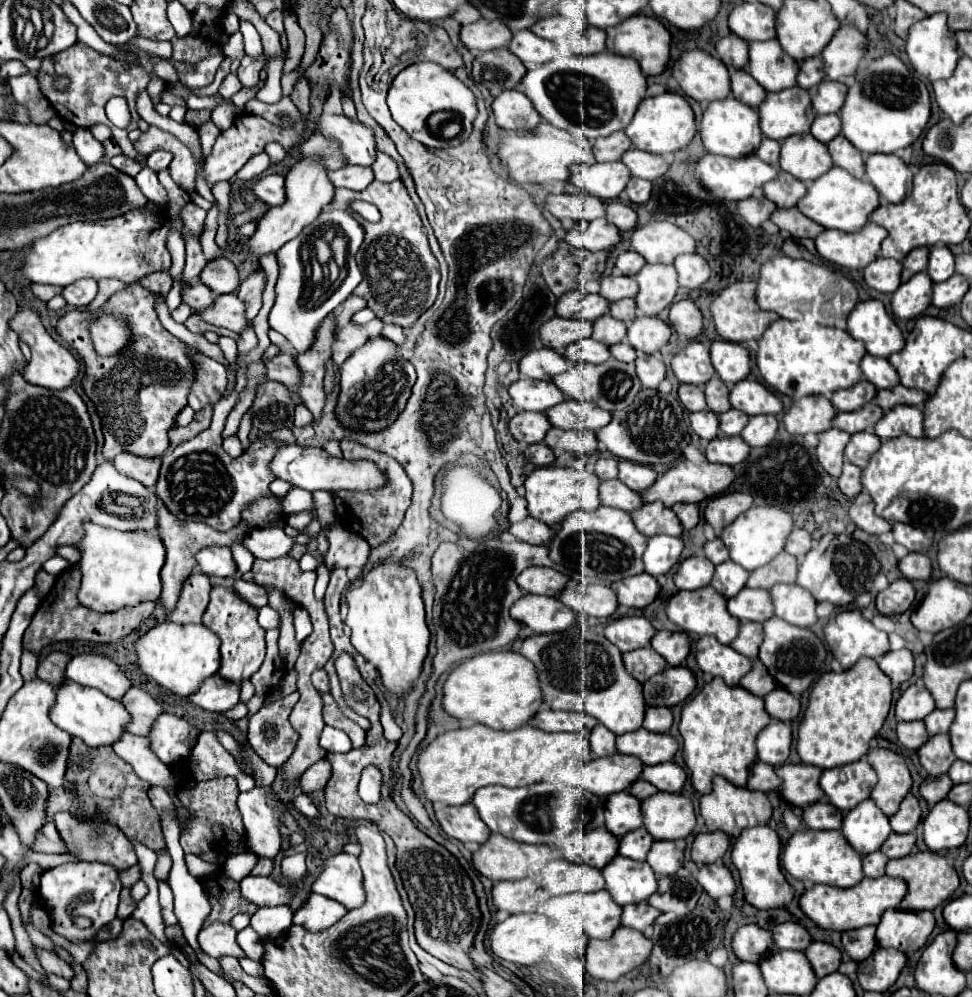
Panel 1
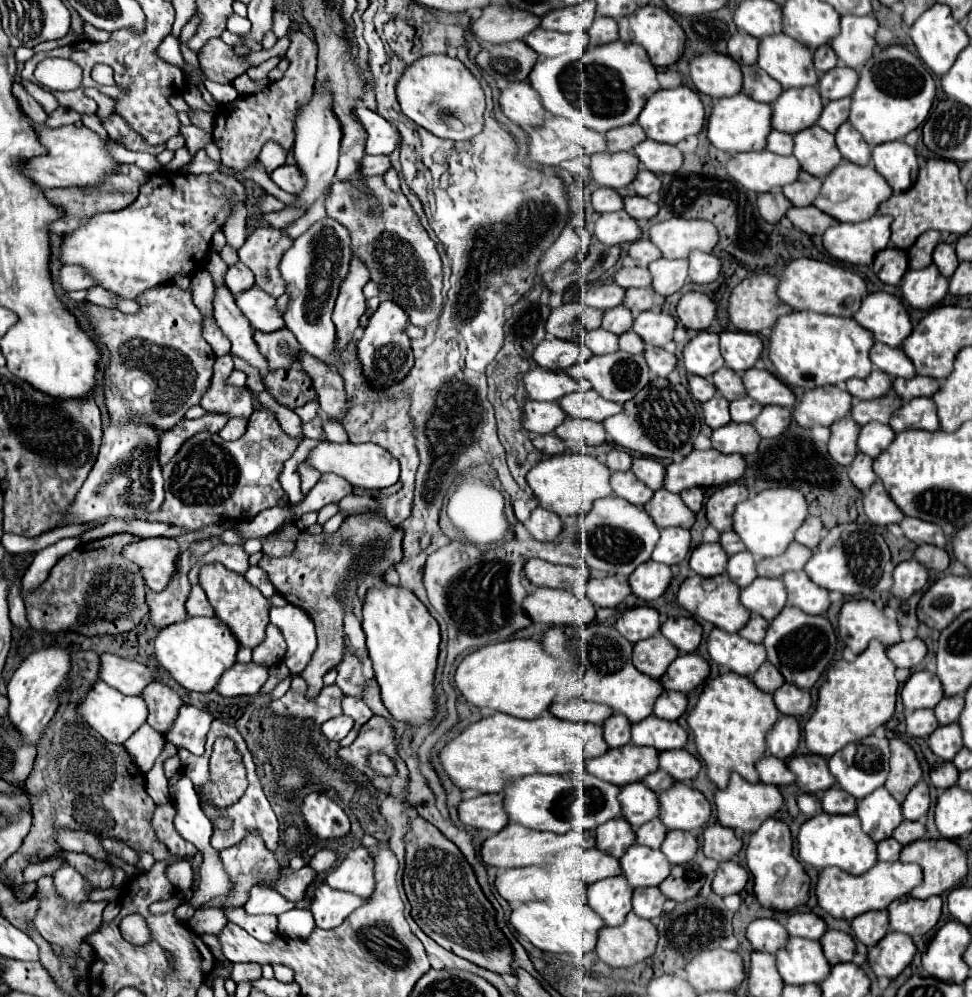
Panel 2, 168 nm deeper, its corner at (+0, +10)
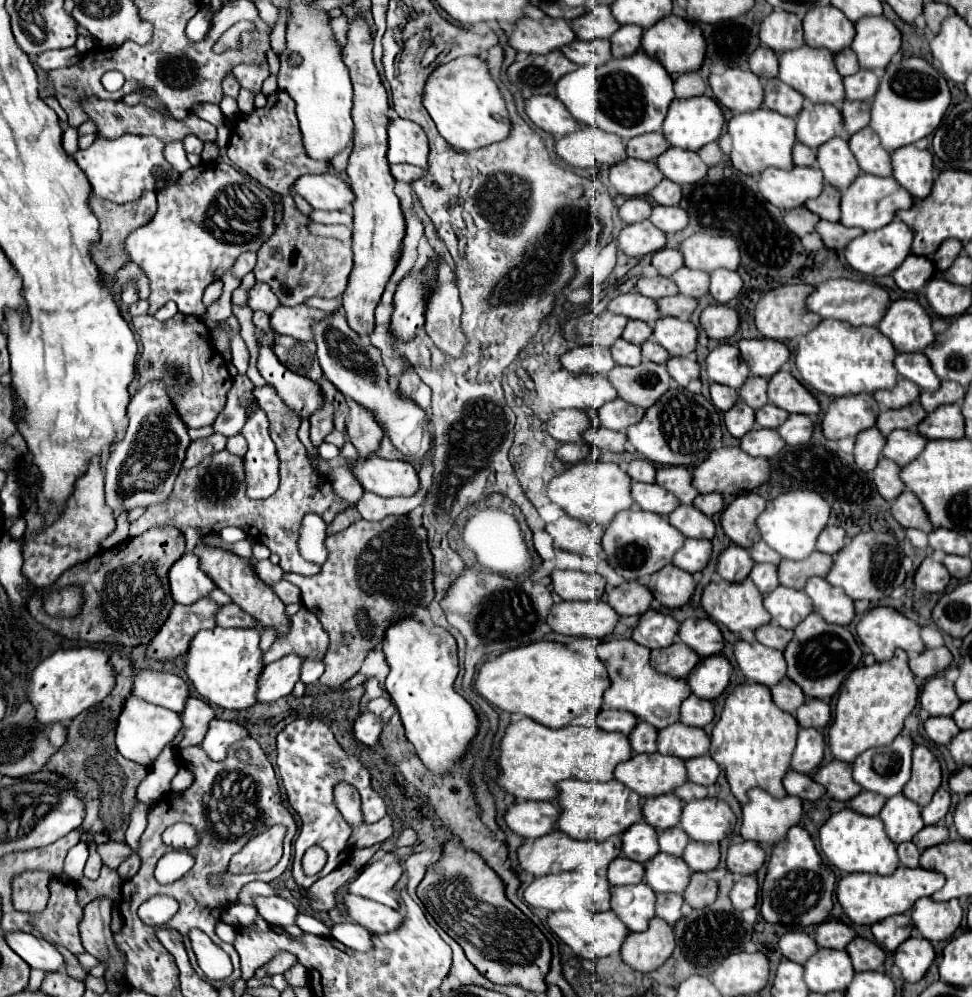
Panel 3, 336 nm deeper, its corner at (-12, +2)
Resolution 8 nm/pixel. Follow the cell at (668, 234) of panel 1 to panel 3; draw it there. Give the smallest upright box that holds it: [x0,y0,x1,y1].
[679,232,739,272]

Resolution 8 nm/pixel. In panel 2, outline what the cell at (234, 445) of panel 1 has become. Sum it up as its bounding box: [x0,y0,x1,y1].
[219,420,247,440]

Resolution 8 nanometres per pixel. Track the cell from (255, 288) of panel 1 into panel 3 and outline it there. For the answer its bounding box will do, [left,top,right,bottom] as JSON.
[253,196,353,306]

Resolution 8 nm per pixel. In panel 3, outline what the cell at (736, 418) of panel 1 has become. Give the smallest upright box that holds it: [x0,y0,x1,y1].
[755,404,789,428]

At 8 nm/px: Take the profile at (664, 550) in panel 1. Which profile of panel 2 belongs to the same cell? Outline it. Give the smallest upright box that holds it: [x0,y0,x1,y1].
[653,528,691,564]

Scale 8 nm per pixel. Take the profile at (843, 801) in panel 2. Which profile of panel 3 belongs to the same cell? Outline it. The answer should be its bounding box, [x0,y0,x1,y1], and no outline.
[849,790,885,816]

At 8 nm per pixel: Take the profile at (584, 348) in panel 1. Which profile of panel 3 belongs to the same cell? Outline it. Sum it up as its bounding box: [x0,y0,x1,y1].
[611,338,641,366]

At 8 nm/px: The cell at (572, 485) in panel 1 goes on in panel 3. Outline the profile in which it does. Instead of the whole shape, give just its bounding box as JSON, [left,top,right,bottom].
[547,462,633,526]

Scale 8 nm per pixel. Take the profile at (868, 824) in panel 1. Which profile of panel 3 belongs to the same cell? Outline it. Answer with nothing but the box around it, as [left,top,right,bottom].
[879,794,925,842]

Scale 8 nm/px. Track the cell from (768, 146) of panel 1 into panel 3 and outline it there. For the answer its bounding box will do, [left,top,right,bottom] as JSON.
[793,142,815,166]

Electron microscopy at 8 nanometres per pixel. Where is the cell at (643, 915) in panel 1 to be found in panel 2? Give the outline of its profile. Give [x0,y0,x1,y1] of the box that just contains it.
[633,886,665,918]

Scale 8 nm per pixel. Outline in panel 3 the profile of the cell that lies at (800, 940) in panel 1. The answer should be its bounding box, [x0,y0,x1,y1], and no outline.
[813,920,855,950]

